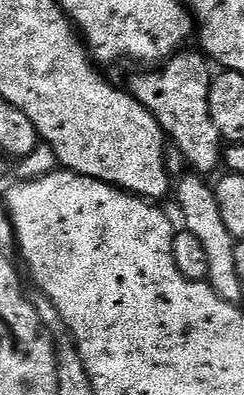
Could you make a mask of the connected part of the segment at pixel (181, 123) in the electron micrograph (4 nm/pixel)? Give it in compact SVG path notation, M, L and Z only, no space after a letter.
M184 49L178 55L171 56L158 69L147 69L144 75L133 76L129 90L141 106L153 113L164 136L175 143L181 153L185 153L188 168L196 175L211 177L224 162L225 140L217 133L209 113L209 89L213 71L207 68L208 60L198 50L191 50Z

